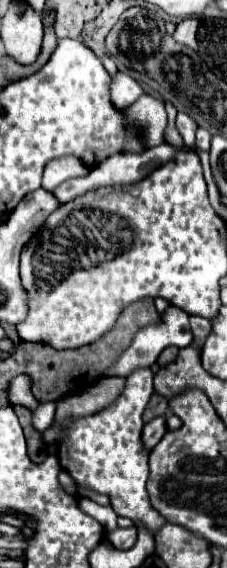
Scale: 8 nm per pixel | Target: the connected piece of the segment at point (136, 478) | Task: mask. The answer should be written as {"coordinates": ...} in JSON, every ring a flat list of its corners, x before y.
{"coordinates":[[135,370,127,376,127,386,123,394,117,398,111,408,87,418,79,418,67,424,59,440,59,462,61,468,67,470,73,480,99,494,107,494,111,498,111,508,117,516,127,516,137,524,143,524,149,534,157,534,161,526,165,526,165,518,151,506,149,494,145,488,149,466,147,466,147,450,141,444,141,428,143,428,143,410,153,394,153,372]]}

